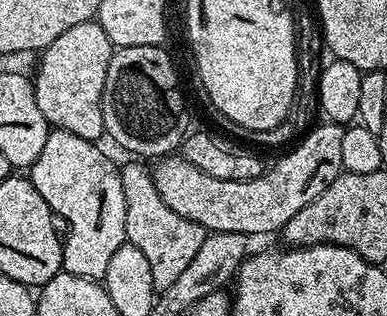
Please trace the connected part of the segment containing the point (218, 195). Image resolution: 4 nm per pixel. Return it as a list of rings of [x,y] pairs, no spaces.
[[[323,121],[320,127],[312,126],[306,132],[308,135],[290,148],[292,151],[288,155],[281,156],[272,167],[270,164],[249,181],[221,181],[221,177],[209,177],[209,173],[201,173],[197,165],[189,165],[182,154],[172,153],[154,164],[157,193],[161,193],[161,199],[169,209],[173,209],[173,213],[181,213],[181,217],[201,225],[209,233],[220,231],[248,237],[267,235],[270,231],[279,233],[296,213],[301,213],[301,209],[305,209],[305,205],[309,205],[309,201],[320,195],[343,171],[343,132],[340,124],[330,121]]]

